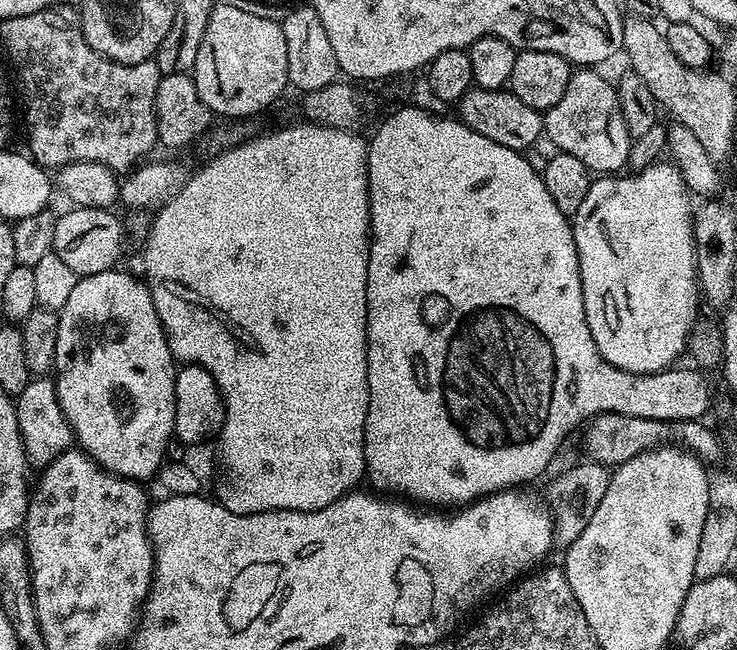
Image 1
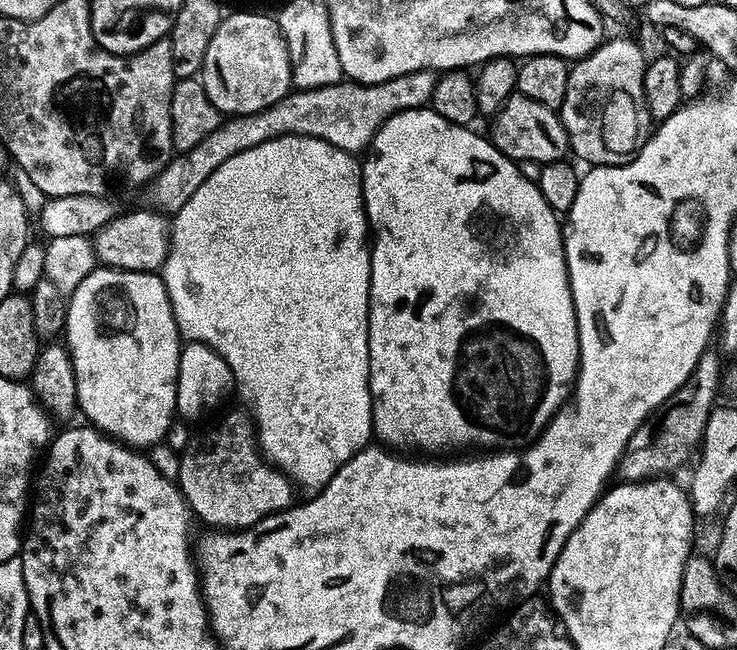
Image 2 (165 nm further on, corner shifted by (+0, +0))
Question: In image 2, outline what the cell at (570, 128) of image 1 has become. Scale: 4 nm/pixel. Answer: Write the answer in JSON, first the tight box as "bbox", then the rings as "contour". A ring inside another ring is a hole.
{"bbox":[558,39,654,166],"contour":[[[605,39],[599,48],[588,56],[582,56],[571,65],[566,86],[566,98],[558,110],[560,121],[568,131],[568,143],[573,153],[577,152],[592,166],[601,164],[627,164],[642,150],[654,131],[654,121],[644,89],[644,74],[648,60],[644,52],[632,40]]]}

